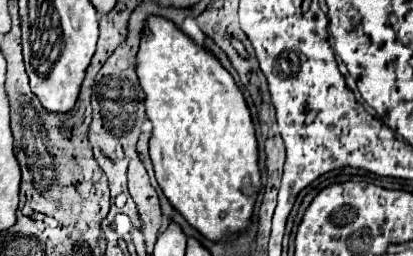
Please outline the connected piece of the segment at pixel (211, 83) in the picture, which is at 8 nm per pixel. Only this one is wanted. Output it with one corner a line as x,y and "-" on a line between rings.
165,16
147,18
147,34
141,34
135,70
139,86
145,92
145,112
153,124
149,154
163,194
185,216
185,220
209,240
221,240
225,232
235,234
247,228
261,188
257,166
259,150
251,112
233,76
209,48
199,46

